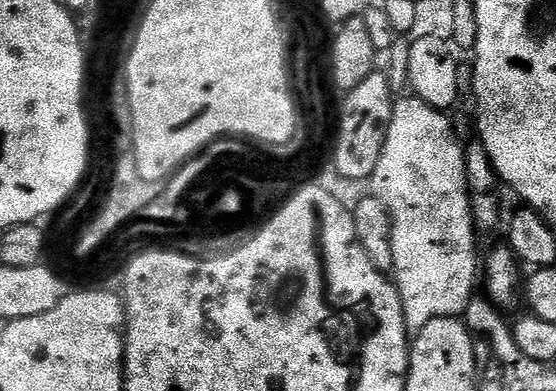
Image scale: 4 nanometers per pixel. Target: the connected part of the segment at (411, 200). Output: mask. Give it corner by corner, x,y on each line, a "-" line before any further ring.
407,95
397,98
387,136
400,141
400,159
392,163
392,175
376,175
384,153
374,153
374,161
366,169
354,169
343,178
370,180
370,195
388,211
392,243
392,277
403,303
407,326
420,327
434,317
461,318
470,298
475,296
476,277
480,275
480,257
476,255
476,226
472,194
466,181
466,149
454,134
454,125
445,112
434,109
420,98

